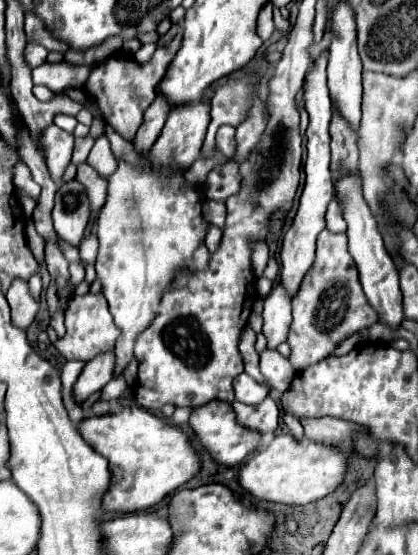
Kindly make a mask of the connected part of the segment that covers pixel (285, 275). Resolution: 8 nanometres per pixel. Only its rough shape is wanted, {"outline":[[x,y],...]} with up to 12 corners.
{"outline":[[327,53],[305,77],[305,187],[283,237],[291,295],[315,259],[333,199]]}

